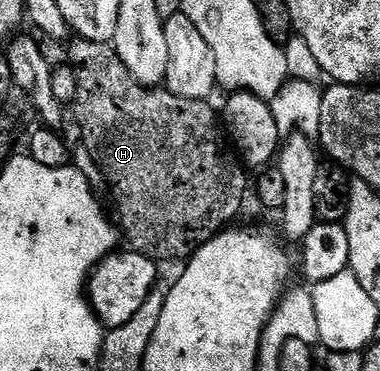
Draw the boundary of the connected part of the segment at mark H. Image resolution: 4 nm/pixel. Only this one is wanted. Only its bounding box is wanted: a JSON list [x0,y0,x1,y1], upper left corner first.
[70,37,250,264]

